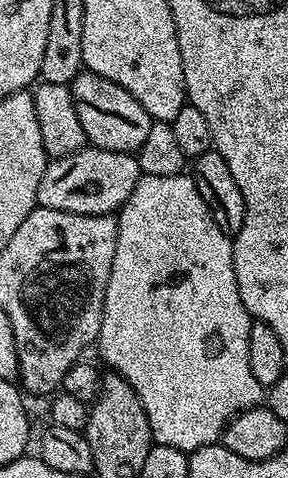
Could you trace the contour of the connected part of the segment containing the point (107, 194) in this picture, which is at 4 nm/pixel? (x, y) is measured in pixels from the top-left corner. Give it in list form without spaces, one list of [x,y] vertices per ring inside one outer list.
[[[85,146],[75,154],[51,159],[47,163],[37,188],[38,206],[41,209],[80,215],[115,213],[132,194],[141,175],[135,155]]]

